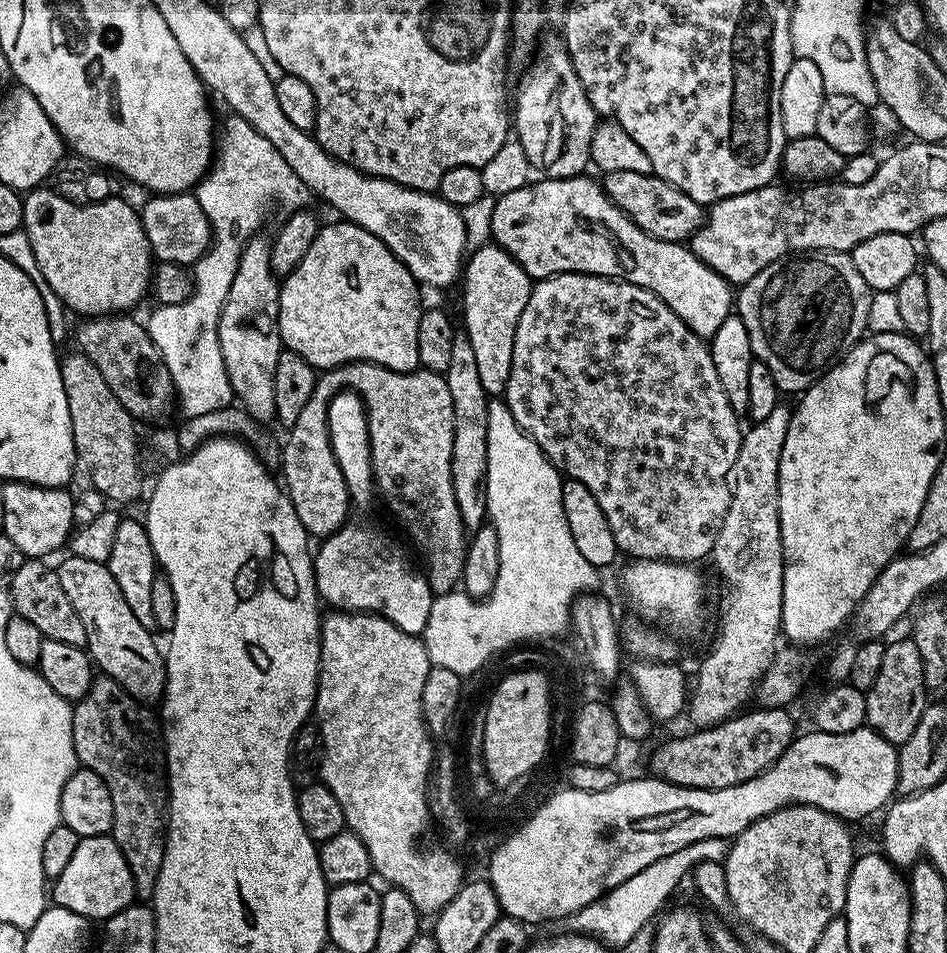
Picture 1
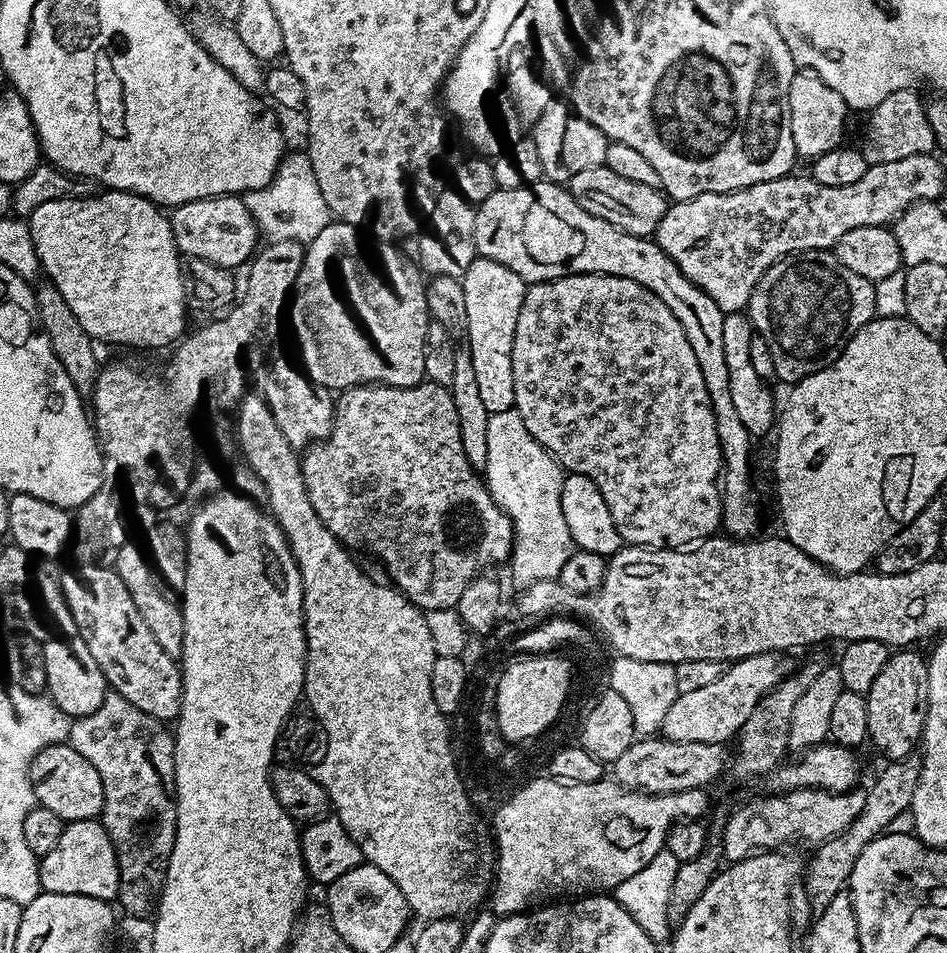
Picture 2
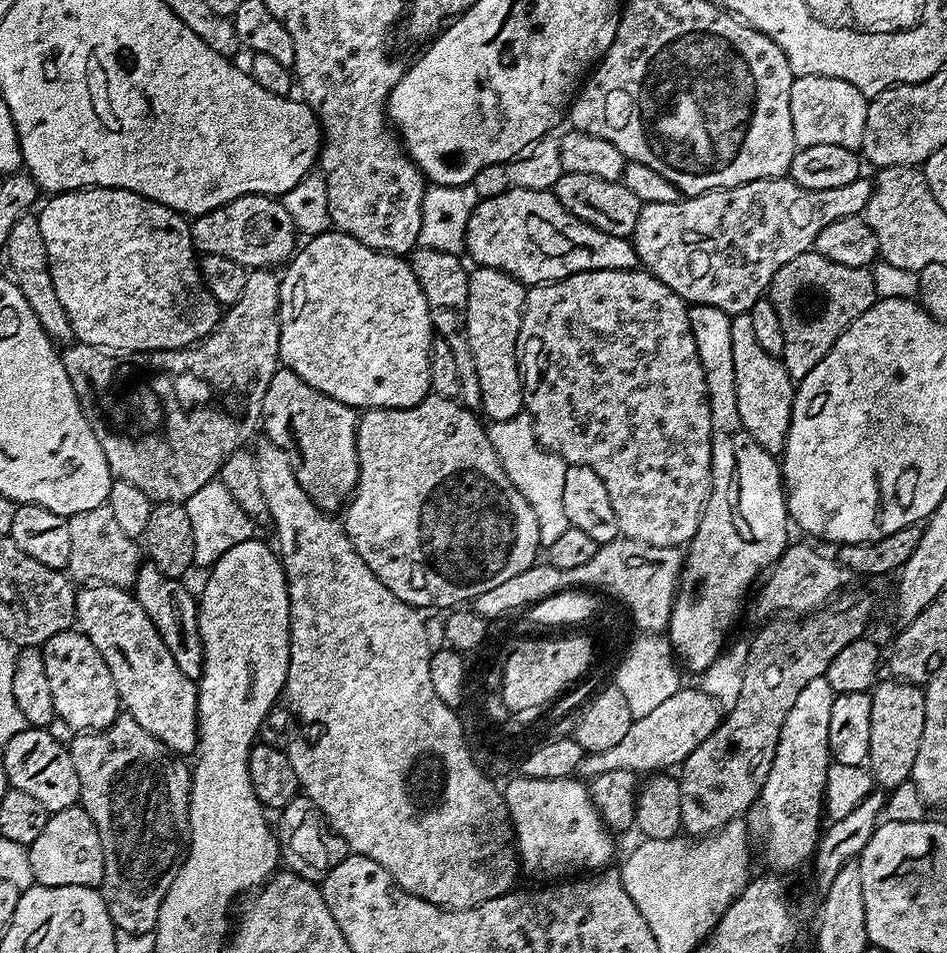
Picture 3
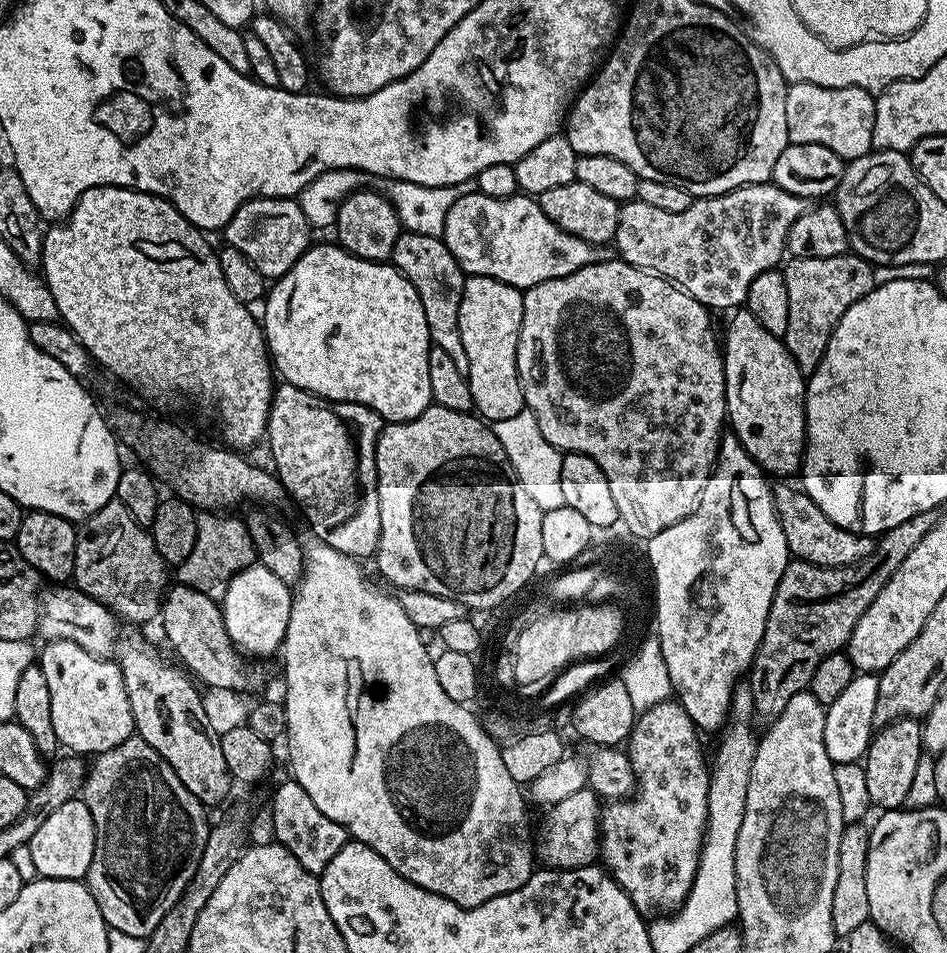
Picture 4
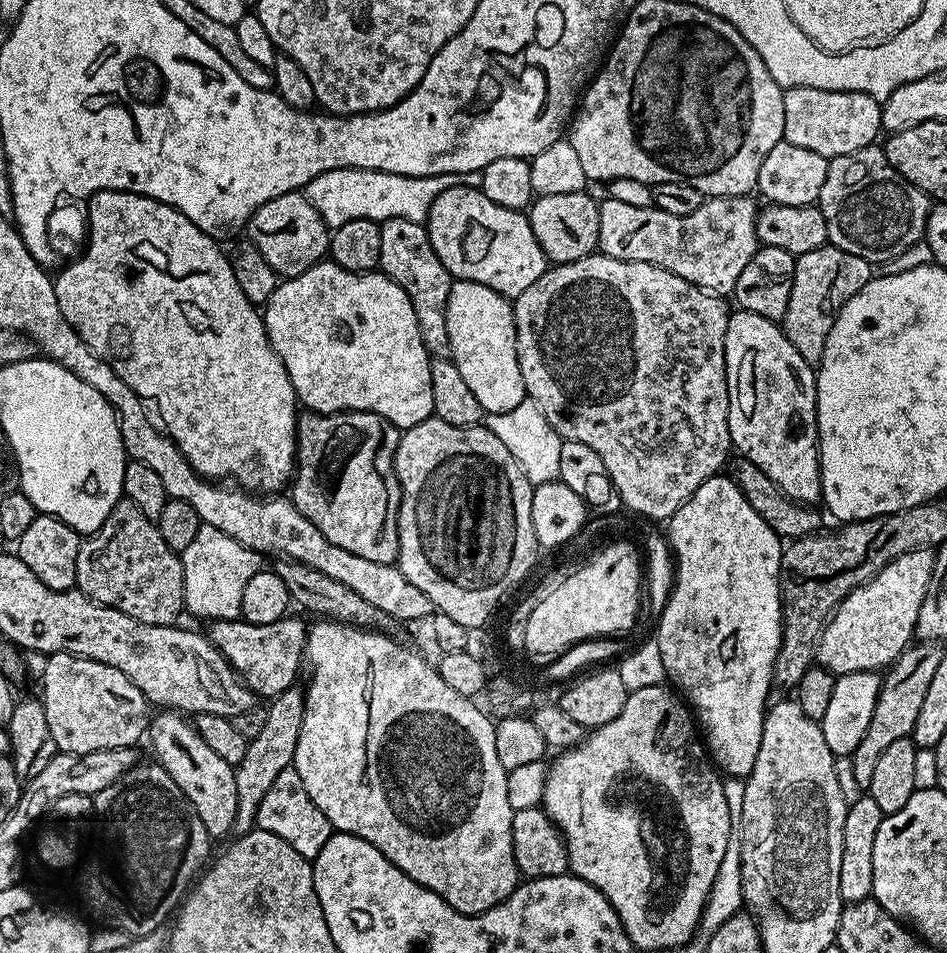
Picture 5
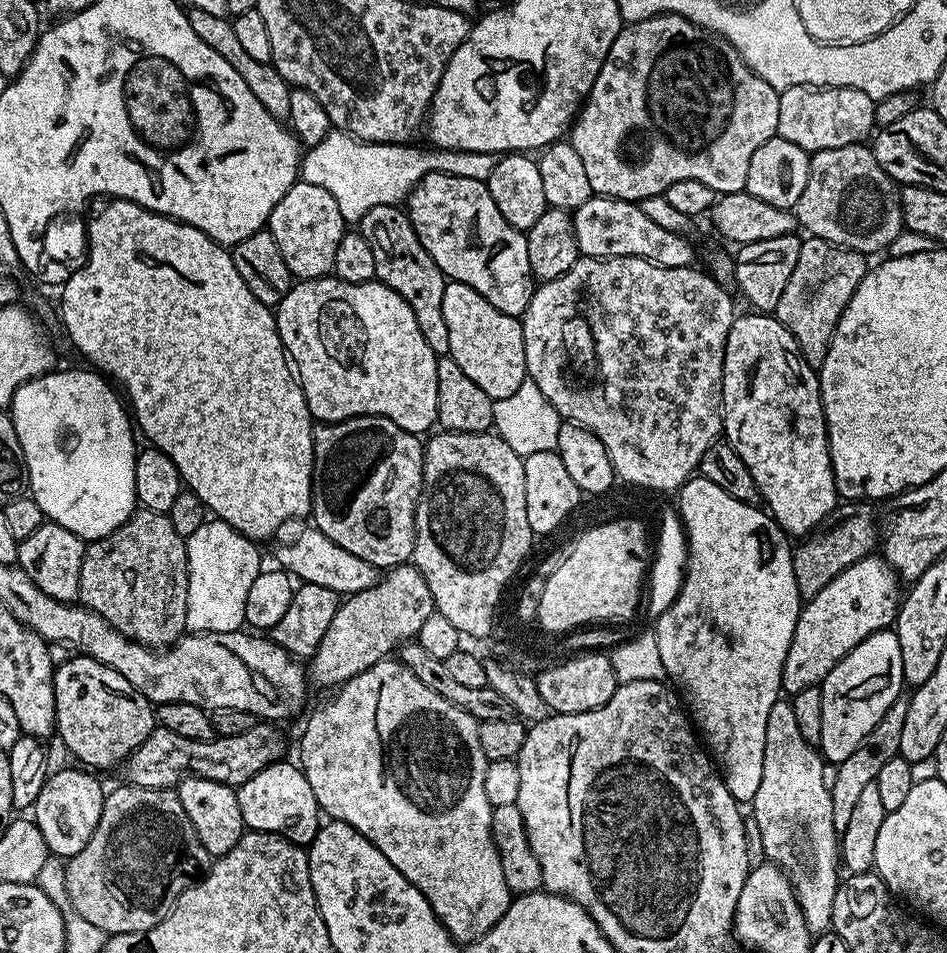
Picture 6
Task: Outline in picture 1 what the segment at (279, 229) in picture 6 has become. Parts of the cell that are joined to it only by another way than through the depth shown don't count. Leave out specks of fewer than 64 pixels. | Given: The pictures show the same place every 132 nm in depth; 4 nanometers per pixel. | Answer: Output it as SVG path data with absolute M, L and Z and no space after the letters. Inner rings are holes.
M191 191L156 194L139 209L140 221L157 261L165 260L185 266L195 265L212 244L212 223Z

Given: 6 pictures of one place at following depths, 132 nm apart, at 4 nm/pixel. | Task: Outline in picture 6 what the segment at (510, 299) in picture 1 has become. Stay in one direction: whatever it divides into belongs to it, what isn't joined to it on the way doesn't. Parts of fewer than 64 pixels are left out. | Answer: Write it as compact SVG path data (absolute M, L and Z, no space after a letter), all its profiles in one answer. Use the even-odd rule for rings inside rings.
M457 280L445 283L442 318L446 318L446 334L450 336L447 355L462 366L462 371L481 390L486 390L493 402L514 394L528 374L523 323L517 317L502 314L502 310L490 306L478 290Z

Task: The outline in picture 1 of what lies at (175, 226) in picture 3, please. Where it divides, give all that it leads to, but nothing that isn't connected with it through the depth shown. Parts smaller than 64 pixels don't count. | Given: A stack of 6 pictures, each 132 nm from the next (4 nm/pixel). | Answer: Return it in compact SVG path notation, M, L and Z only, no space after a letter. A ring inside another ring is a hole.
M48 186L32 189L24 196L23 232L34 246L34 258L42 278L50 282L50 290L58 294L65 309L81 312L81 317L107 316L113 312L132 310L143 296L147 297L152 282L154 257L146 238L146 230L140 221L140 213L124 201L124 198L103 200L97 204L75 204L62 198L59 192Z

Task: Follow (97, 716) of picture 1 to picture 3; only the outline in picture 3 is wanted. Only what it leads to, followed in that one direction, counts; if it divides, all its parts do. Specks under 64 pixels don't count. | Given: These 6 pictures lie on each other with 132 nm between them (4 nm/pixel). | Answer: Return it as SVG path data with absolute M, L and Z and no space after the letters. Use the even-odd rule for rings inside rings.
M127 714L116 717L114 723L101 732L82 732L71 737L68 744L74 770L78 770L79 807L94 822L104 855L102 895L106 910L117 929L134 934L152 932L158 922L158 910L178 878L178 870L188 856L190 839L190 802L192 778L189 765L177 758L154 734L146 734L138 722Z

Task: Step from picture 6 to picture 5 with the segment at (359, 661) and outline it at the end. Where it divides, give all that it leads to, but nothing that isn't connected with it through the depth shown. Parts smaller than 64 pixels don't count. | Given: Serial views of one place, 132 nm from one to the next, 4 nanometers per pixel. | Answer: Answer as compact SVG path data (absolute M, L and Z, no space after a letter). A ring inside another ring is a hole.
M293 686L282 694L271 697L262 731L258 733L258 738L249 740L246 758L242 758L242 762L234 766L238 786L238 814L234 814L233 833L243 834L256 828L258 806L262 806L262 798L266 798L266 790L270 790L274 778L278 778L282 770L293 767L292 759L298 750L298 734L302 730L304 717L305 693L298 689L299 687Z

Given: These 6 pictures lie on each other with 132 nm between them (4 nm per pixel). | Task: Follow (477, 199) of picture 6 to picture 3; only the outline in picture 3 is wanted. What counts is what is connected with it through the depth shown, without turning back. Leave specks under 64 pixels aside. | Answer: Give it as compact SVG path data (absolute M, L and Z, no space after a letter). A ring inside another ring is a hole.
M509 187L508 191L489 200L480 200L470 222L466 226L464 247L467 255L476 259L482 268L500 268L508 276L513 276L525 286L546 284L554 280L564 280L579 272L598 270L632 270L637 267L636 247L631 239L614 234L606 234L570 214L552 191L526 190Z

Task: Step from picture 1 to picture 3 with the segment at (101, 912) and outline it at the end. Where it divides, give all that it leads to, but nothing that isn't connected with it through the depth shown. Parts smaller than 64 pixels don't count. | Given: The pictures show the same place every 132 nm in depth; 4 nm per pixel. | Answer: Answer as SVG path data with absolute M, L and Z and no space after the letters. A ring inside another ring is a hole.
M77 806L51 813L42 834L27 845L32 879L42 886L86 886L96 888L104 882L104 855L98 830L84 809Z

